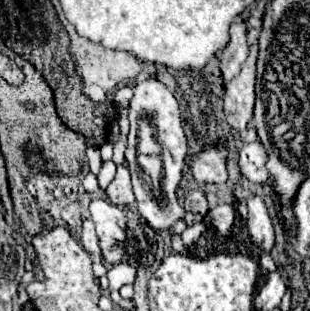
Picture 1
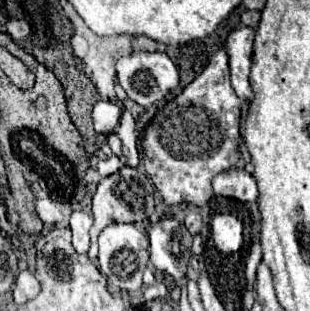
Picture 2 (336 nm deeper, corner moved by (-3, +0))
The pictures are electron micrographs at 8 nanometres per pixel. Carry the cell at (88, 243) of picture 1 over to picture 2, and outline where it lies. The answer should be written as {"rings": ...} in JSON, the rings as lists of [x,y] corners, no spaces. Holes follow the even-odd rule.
{"rings":[[[75,211],[71,215],[71,231],[73,231],[73,247],[77,253],[89,251],[89,231],[93,225],[93,215]]]}

